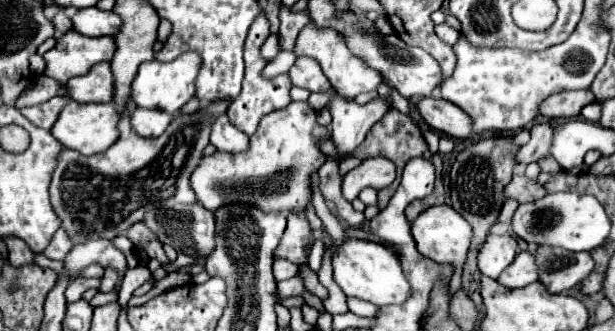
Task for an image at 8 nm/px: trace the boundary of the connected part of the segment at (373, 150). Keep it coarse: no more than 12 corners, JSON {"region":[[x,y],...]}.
{"region":[[389,109],[351,157],[391,159],[397,179],[379,191],[389,203],[413,157],[433,159],[411,117]]}

